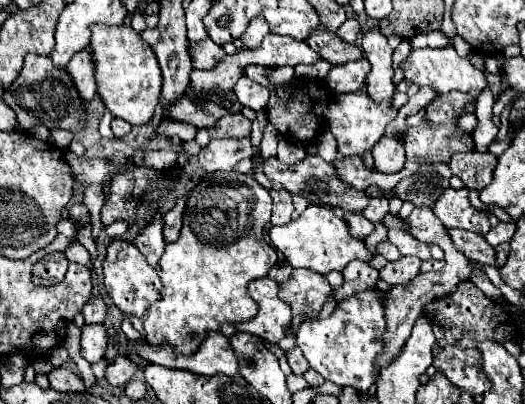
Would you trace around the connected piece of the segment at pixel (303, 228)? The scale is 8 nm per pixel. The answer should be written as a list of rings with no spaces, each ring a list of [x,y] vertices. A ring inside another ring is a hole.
[[[309,205],[295,221],[287,225],[273,225],[269,229],[271,243],[285,255],[285,261],[291,267],[305,267],[315,273],[329,273],[329,271],[343,271],[343,267],[353,261],[371,261],[373,255],[365,249],[361,239],[355,239],[347,231],[347,223],[333,213],[333,209],[321,205]]]

